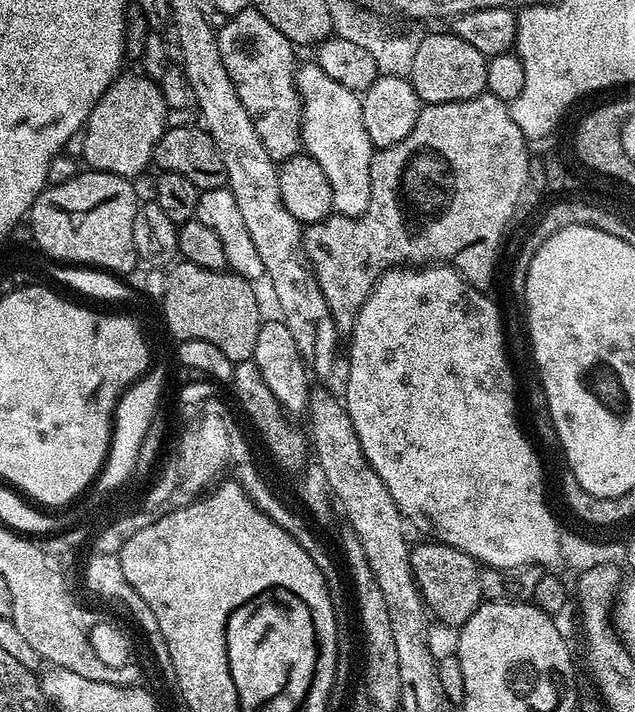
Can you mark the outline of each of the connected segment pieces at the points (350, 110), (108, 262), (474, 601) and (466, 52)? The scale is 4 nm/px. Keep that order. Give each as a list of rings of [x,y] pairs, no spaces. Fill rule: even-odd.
[[[314,62],[301,63],[296,70],[296,89],[300,95],[300,142],[303,151],[322,166],[332,191],[332,211],[337,216],[362,216],[370,206],[372,193],[373,146],[362,122],[362,106],[357,93],[334,82],[326,70]]]
[[[93,170],[77,171],[70,182],[53,184],[44,191],[32,207],[35,209],[35,233],[44,248],[55,252],[56,256],[76,259],[81,266],[91,266],[109,274],[128,274],[137,267],[138,257],[134,246],[134,214],[138,207],[133,181],[115,176],[114,173]]]
[[[429,541],[428,544],[416,545],[411,549],[411,568],[417,588],[424,599],[429,613],[444,624],[459,628],[469,620],[483,604],[484,591],[481,586],[481,565],[472,556],[449,544]]]
[[[444,30],[417,39],[413,66],[410,67],[407,78],[424,104],[462,102],[473,100],[475,96],[484,93],[487,65],[488,57],[474,50],[470,42],[462,42],[462,38],[458,38],[452,31]]]

